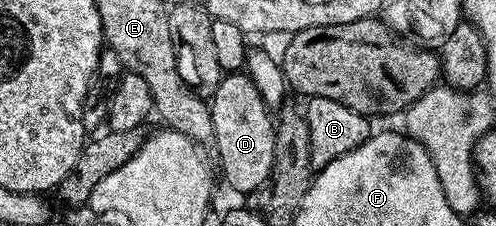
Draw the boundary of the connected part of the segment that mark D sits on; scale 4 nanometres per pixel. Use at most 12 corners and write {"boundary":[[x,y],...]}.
{"boundary":[[249,74],[211,98],[219,168],[237,193],[273,173],[275,121]]}

